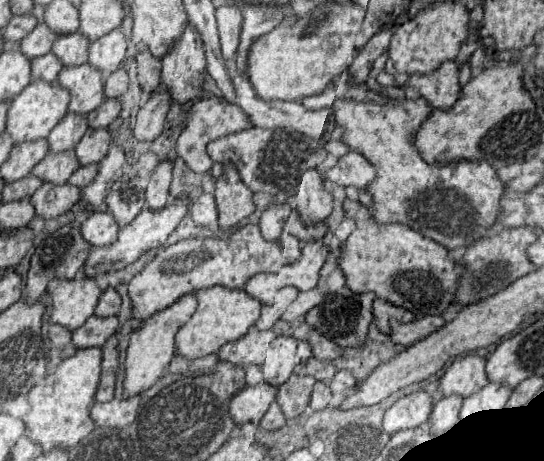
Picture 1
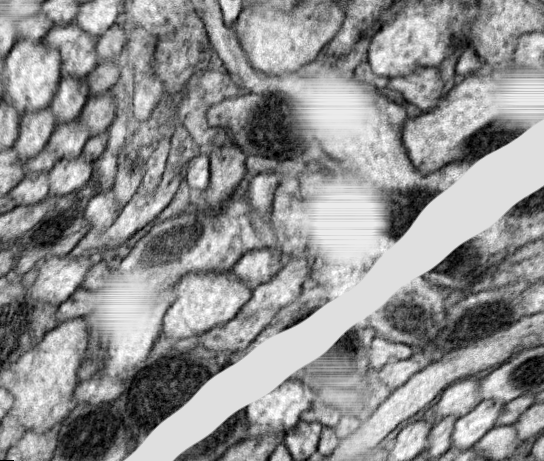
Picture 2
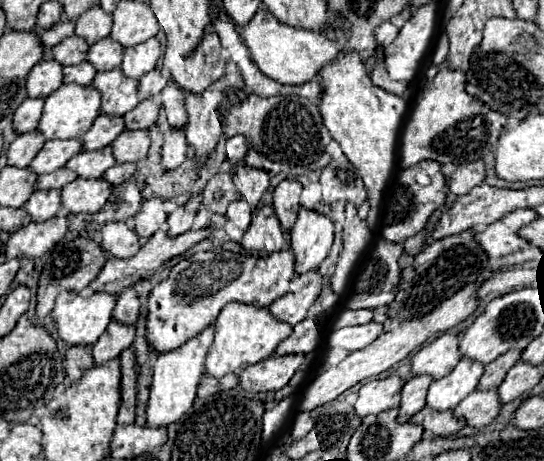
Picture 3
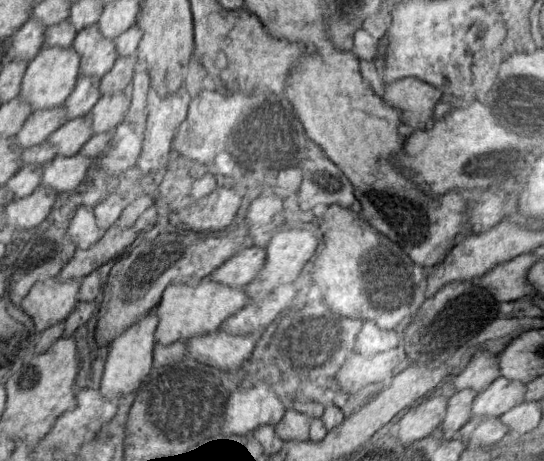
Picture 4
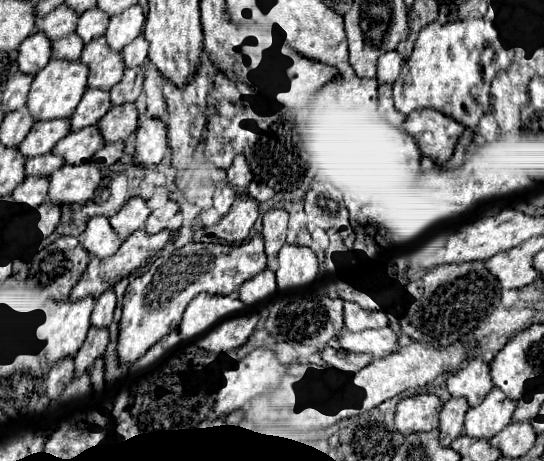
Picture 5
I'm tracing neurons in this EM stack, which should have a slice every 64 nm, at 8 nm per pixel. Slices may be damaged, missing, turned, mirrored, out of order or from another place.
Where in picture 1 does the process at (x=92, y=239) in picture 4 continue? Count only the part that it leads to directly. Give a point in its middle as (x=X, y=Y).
(x=101, y=229)

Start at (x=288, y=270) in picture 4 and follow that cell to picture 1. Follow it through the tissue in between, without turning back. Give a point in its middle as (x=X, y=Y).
(x=315, y=204)

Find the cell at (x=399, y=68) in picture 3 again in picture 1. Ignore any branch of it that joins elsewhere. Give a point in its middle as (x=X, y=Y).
(x=419, y=47)

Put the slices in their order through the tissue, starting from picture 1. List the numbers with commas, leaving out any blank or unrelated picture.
1, 2, 3, 5, 4

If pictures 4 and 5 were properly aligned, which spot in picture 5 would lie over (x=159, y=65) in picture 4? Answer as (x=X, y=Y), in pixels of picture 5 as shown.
(x=170, y=74)

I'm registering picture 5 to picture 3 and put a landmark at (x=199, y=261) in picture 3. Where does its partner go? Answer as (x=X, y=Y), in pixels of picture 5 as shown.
(x=179, y=252)

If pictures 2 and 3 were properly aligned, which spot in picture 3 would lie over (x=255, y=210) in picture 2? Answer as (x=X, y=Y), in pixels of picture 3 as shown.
(x=282, y=213)

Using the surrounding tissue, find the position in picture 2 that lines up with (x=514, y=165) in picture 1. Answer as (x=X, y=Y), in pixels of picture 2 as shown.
(x=537, y=211)

